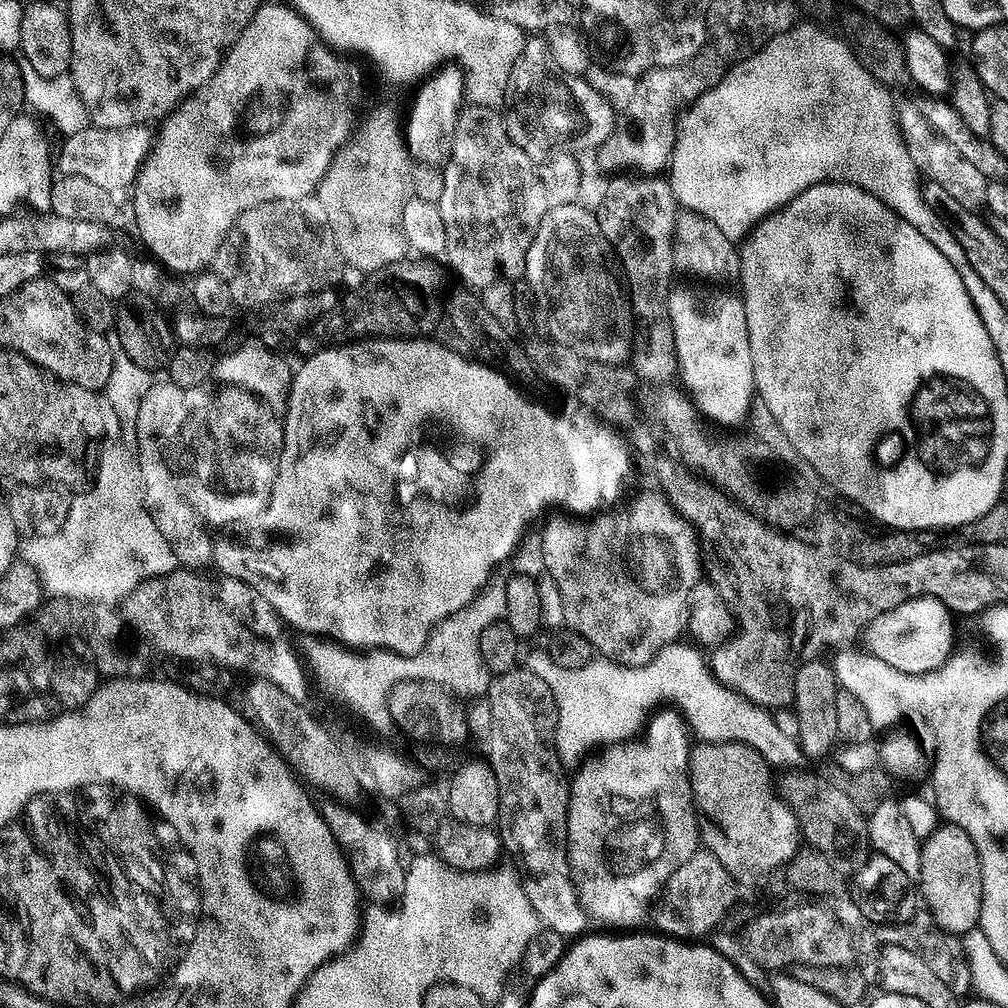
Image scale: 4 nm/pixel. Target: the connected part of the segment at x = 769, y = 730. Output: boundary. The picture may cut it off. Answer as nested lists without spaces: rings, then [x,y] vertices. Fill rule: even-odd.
[[[684,643],[667,644],[653,660],[637,668],[627,668],[625,664],[618,664],[616,661],[607,658],[593,658],[590,663],[578,670],[566,670],[554,663],[549,658],[547,651],[544,650],[530,653],[528,660],[526,656],[526,666],[534,674],[538,674],[538,678],[542,678],[542,682],[546,682],[546,686],[550,686],[550,690],[554,694],[556,709],[558,710],[557,729],[620,728],[619,739],[628,742],[639,733],[636,731],[640,727],[643,729],[649,723],[650,717],[657,711],[655,708],[659,704],[673,704],[677,708],[675,711],[682,717],[683,723],[687,725],[691,735],[697,741],[737,740],[739,744],[750,745],[770,766],[776,767],[777,764],[780,770],[799,769],[803,765],[800,763],[805,763],[805,754],[799,743],[789,733],[788,737],[780,729],[779,722],[772,717],[775,715],[769,709],[761,708],[755,701],[748,700],[735,688],[728,688],[712,672],[706,656],[699,652],[701,649],[691,643],[688,643],[689,645]]]

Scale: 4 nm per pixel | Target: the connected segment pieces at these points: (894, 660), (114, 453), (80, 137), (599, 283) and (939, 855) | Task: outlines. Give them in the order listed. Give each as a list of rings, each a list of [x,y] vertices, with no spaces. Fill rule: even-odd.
[[[933,596],[907,600],[902,602],[902,606],[894,606],[894,610],[886,610],[886,614],[878,614],[878,618],[869,622],[862,633],[863,651],[894,666],[896,670],[910,674],[935,670],[944,664],[954,651],[952,620],[953,613],[948,611],[948,607],[942,601],[935,600]]]
[[[115,330],[107,333],[107,338],[112,351],[112,373],[106,395],[110,406],[114,406],[114,414],[118,414],[120,439],[115,446],[109,447],[101,455],[90,487],[71,497],[70,514],[66,514],[66,522],[62,522],[62,530],[45,536],[29,536],[18,548],[23,563],[30,565],[36,571],[41,589],[49,597],[89,600],[95,604],[123,601],[124,597],[129,596],[142,582],[155,576],[165,576],[177,571],[178,568],[178,561],[170,542],[162,538],[162,530],[158,530],[152,513],[144,504],[144,483],[140,473],[140,459],[136,456],[138,410],[142,406],[142,398],[154,383],[153,373],[130,362],[130,358],[122,350],[122,342],[118,342],[118,334]]]
[[[142,124],[125,128],[97,128],[89,126],[78,130],[78,134],[67,137],[58,152],[58,168],[65,176],[77,176],[102,186],[102,190],[113,194],[127,193],[135,185],[145,156],[150,151],[153,133]]]
[[[577,202],[558,206],[550,210],[546,218],[542,218],[538,226],[538,234],[528,251],[524,276],[541,304],[547,325],[547,335],[551,339],[557,344],[574,350],[574,354],[578,354],[583,360],[624,366],[634,356],[632,301],[618,275],[616,269],[618,261],[612,251],[612,243],[602,234],[599,215],[593,209],[591,212],[590,209],[583,208],[582,204]]]
[[[945,823],[920,845],[918,896],[941,933],[961,934],[977,927],[982,910],[982,874],[978,850],[961,828]]]

